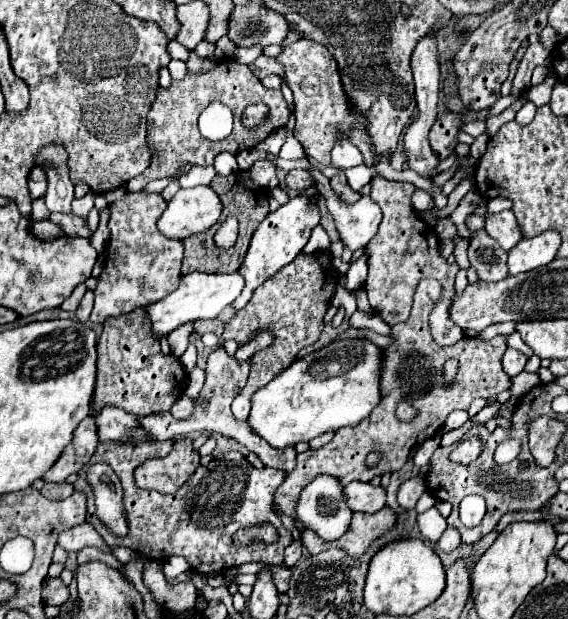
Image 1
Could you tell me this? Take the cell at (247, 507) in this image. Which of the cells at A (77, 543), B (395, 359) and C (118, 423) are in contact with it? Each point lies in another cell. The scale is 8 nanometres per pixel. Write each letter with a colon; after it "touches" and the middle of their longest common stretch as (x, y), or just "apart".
A: touches (98, 533)
B: touches (278, 487)
C: touches (111, 441)

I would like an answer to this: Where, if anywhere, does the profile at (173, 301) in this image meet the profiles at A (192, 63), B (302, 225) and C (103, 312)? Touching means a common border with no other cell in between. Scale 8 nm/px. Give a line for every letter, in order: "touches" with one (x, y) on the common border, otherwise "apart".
A: apart
B: touches (243, 285)
C: touches (165, 295)

